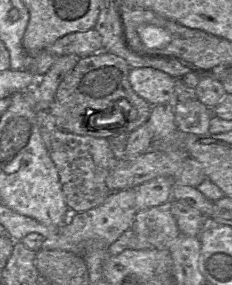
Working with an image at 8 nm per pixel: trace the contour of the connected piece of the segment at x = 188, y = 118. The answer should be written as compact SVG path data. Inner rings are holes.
M198 99L192 102L173 102L177 129L184 133L203 135L209 132L213 109Z

